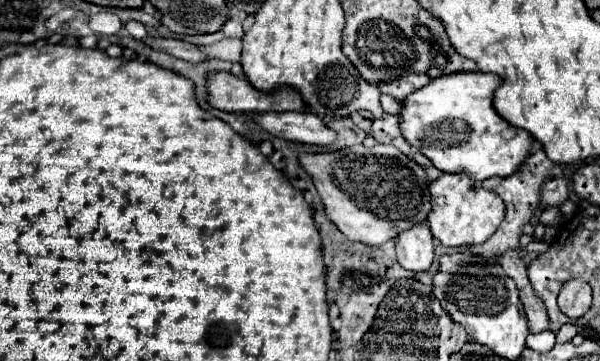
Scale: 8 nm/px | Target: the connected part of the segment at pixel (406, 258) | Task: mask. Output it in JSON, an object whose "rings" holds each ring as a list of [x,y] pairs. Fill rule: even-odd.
{"rings":[[[413,225],[397,235],[395,243],[397,261],[409,271],[427,271],[433,263],[433,235],[427,225]]]}

